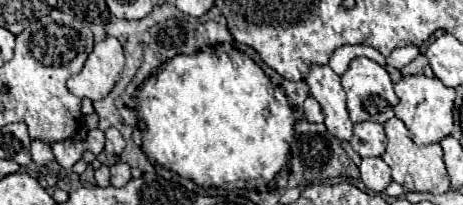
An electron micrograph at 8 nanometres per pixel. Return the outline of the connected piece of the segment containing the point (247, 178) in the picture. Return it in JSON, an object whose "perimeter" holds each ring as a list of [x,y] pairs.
{"perimeter":[[[199,50],[195,54],[179,54],[173,56],[171,60],[167,60],[165,64],[161,64],[155,74],[151,74],[141,86],[139,86],[139,106],[137,106],[137,114],[139,114],[139,130],[141,130],[141,140],[143,140],[143,152],[147,154],[149,160],[155,160],[159,166],[177,172],[183,178],[189,178],[193,182],[197,182],[199,186],[217,186],[217,188],[265,188],[275,176],[277,172],[287,164],[287,156],[289,156],[289,144],[293,140],[293,110],[287,102],[287,96],[283,90],[275,88],[269,78],[265,76],[263,68],[259,64],[255,64],[247,54],[239,52],[239,50],[231,50],[229,54],[225,52],[215,52],[215,50]]]}

